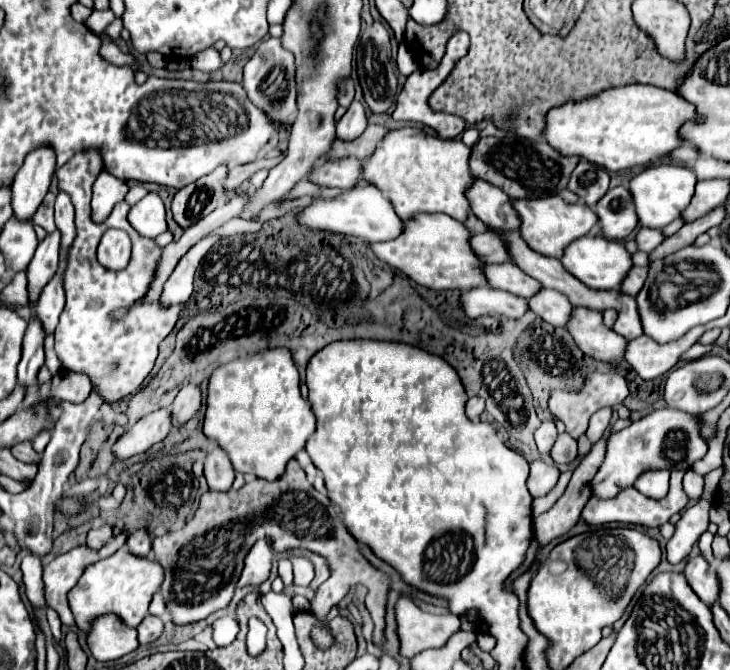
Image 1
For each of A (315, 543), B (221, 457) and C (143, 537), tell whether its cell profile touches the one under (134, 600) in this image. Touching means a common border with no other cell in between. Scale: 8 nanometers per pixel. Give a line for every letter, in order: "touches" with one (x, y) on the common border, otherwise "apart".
A: touches (162, 568)
B: apart
C: touches (136, 553)

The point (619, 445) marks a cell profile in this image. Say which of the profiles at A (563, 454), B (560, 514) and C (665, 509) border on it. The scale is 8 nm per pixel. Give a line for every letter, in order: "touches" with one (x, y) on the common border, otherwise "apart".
A: apart
B: touches (599, 468)
C: touches (612, 495)

